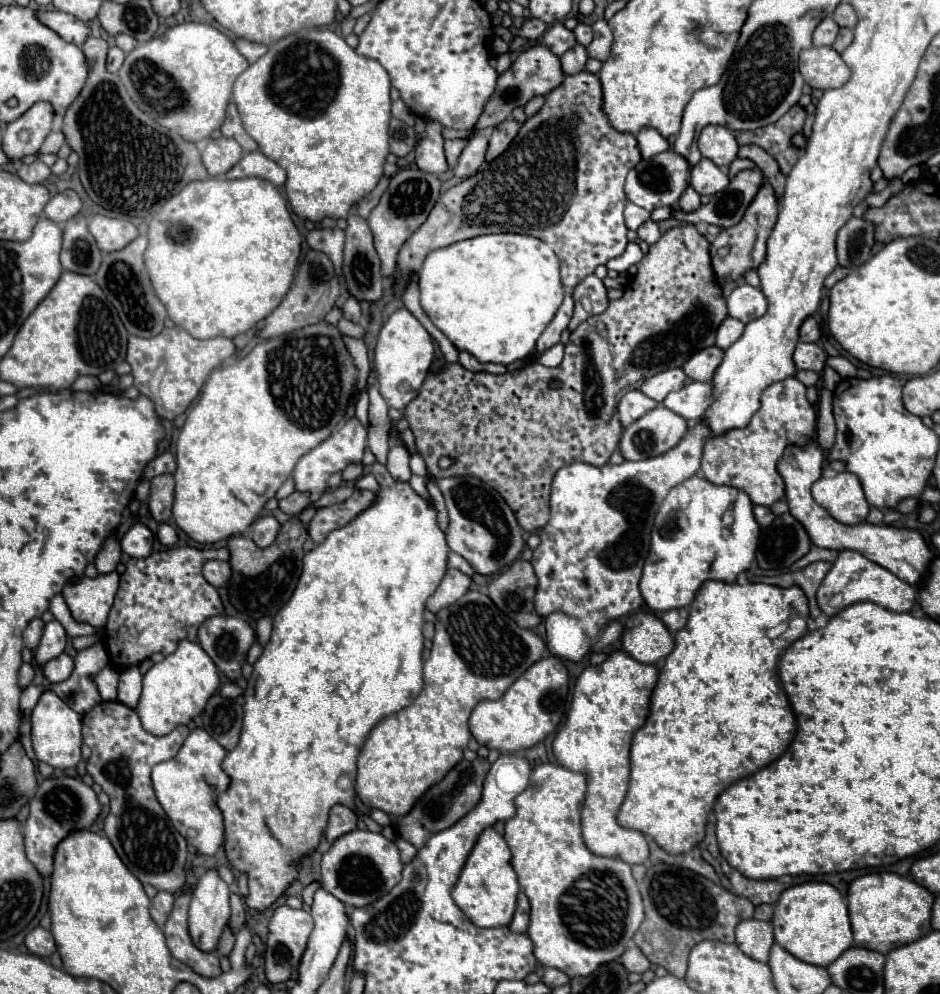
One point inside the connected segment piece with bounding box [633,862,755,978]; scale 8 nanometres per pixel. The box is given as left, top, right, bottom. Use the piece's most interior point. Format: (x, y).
(682, 908)

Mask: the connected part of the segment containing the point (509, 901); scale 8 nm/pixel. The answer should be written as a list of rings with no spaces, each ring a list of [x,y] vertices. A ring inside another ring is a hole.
[[[487,828],[479,834],[473,850],[469,852],[465,866],[459,874],[459,880],[451,890],[451,896],[455,904],[461,908],[461,912],[475,926],[495,928],[495,926],[507,926],[511,922],[517,904],[517,894],[519,894],[519,882],[511,866],[509,846],[501,834],[497,834],[493,828]]]

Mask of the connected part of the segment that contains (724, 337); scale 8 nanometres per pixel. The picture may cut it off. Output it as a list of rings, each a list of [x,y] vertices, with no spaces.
[[[727,316],[727,318],[723,320],[723,324],[719,326],[719,330],[717,330],[717,342],[715,342],[717,348],[727,350],[733,342],[739,340],[739,336],[743,334],[743,328],[745,328],[743,322]]]

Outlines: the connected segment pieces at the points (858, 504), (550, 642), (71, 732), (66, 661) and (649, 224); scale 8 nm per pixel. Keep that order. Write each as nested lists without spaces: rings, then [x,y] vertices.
[[[841,472],[835,476],[821,476],[813,486],[811,494],[835,520],[841,524],[861,524],[867,520],[869,504],[863,488],[855,474]]]
[[[551,612],[551,616],[545,618],[545,630],[547,630],[547,648],[553,656],[559,656],[569,662],[581,662],[589,652],[589,636],[585,634],[583,624],[575,620],[575,616],[567,616],[565,612]]]
[[[43,692],[43,696],[39,698],[31,714],[31,740],[33,740],[33,750],[39,762],[47,762],[53,768],[63,768],[63,770],[75,768],[77,762],[81,760],[81,714],[77,714],[67,704],[63,704],[63,700],[55,696],[55,692]]]
[[[65,652],[43,666],[43,674],[49,682],[63,682],[67,680],[67,676],[71,676],[71,672],[73,672],[73,658],[67,656]]]
[[[647,220],[645,224],[641,224],[639,230],[637,230],[637,234],[647,244],[655,244],[661,238],[661,232],[659,232],[659,228],[657,228],[657,224],[653,220]]]

